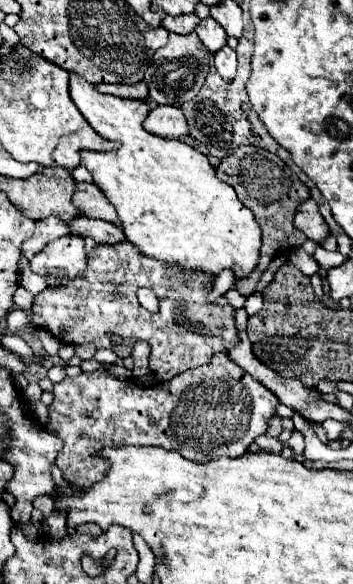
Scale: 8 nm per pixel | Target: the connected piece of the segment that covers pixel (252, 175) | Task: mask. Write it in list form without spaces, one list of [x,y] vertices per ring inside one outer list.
[[[238,146],[228,158],[224,158],[220,162],[220,166],[216,168],[216,174],[222,182],[230,184],[240,202],[250,208],[256,216],[256,222],[262,228],[262,254],[260,254],[260,266],[256,270],[256,274],[250,274],[248,278],[244,278],[244,282],[236,284],[236,290],[242,296],[250,296],[262,276],[262,272],[266,270],[266,266],[270,264],[270,260],[282,252],[288,252],[300,244],[306,242],[304,232],[296,230],[292,224],[294,218],[294,210],[296,204],[304,202],[310,198],[310,192],[306,188],[306,184],[272,152],[266,152],[262,148],[256,146]]]

